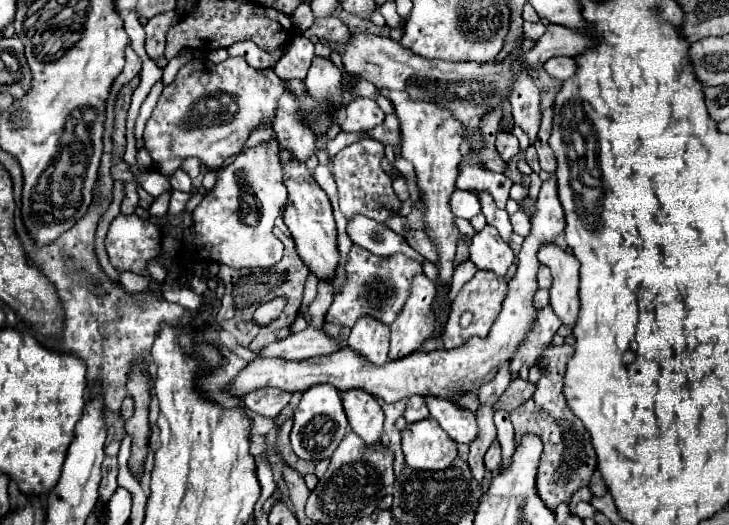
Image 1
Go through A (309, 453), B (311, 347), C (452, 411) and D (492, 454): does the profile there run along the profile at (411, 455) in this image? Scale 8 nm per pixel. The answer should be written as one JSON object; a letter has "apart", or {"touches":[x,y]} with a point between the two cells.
{"A":"apart","B":"apart","C":{"touches":[443,430]},"D":"apart"}

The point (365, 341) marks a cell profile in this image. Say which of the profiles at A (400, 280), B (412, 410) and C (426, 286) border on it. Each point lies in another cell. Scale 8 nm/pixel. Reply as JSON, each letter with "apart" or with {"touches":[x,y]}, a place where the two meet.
{"A":{"touches":[371,318]},"B":"apart","C":{"touches":[389,343]}}

